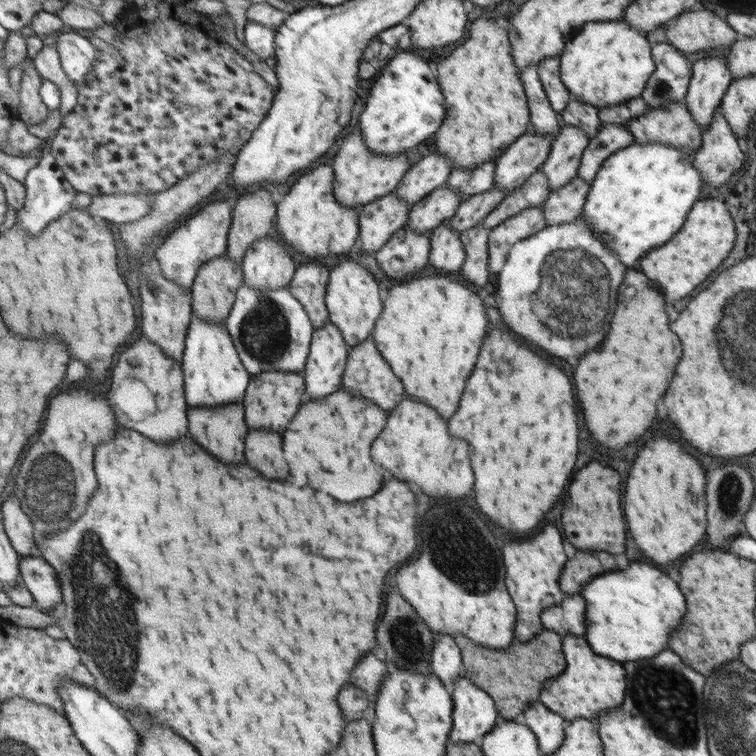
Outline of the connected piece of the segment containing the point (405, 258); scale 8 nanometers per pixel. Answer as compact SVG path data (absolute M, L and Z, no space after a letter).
M408 225L396 231L379 251L374 252L380 274L388 274L388 284L408 280L428 269L431 233L417 233Z

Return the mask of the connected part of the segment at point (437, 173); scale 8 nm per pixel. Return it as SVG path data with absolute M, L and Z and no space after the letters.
M432 153L416 158L403 182L395 188L398 198L407 200L410 207L429 196L432 191L444 186L452 175L453 164L448 157Z

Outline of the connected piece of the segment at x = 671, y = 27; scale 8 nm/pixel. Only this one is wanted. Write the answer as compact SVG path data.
M710 10L684 11L666 25L666 38L679 51L704 52L731 46L740 34Z

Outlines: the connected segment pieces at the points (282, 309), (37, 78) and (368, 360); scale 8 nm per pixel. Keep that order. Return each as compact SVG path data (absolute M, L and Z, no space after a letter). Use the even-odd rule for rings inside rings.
M245 282L239 290L238 300L227 318L227 325L252 377L272 369L302 372L306 367L316 328L291 289L282 287L260 290Z
M32 61L23 65L21 91L21 119L29 124L42 124L48 120L51 108L46 104L41 90L45 76Z
M372 336L352 347L347 371L343 372L342 382L342 387L353 395L368 396L370 400L376 400L376 404L380 404L380 408L388 408L388 410L392 410L402 400L402 394L404 394L402 382L392 374L390 366L382 358Z

